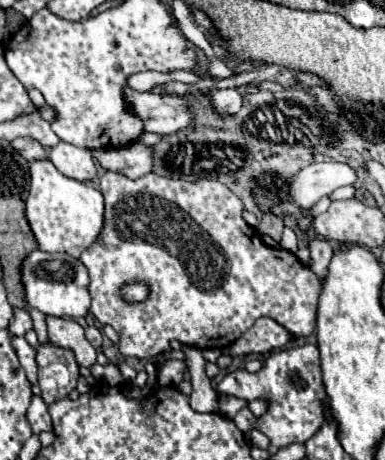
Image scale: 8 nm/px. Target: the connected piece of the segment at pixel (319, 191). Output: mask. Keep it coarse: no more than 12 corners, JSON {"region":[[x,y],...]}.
{"region":[[313,163],[287,183],[289,199],[309,209],[353,185],[347,163]]}

